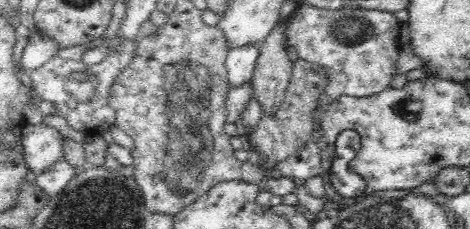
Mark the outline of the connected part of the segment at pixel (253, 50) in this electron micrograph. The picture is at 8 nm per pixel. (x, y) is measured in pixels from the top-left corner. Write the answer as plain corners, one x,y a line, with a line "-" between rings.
263,39
262,42
256,42
249,45
236,46
236,48
231,48
227,54
227,59
225,60
225,65
227,68
229,86
240,86
244,82
251,80
253,70
255,69
255,62
257,61
258,55
261,53
261,44
266,42

